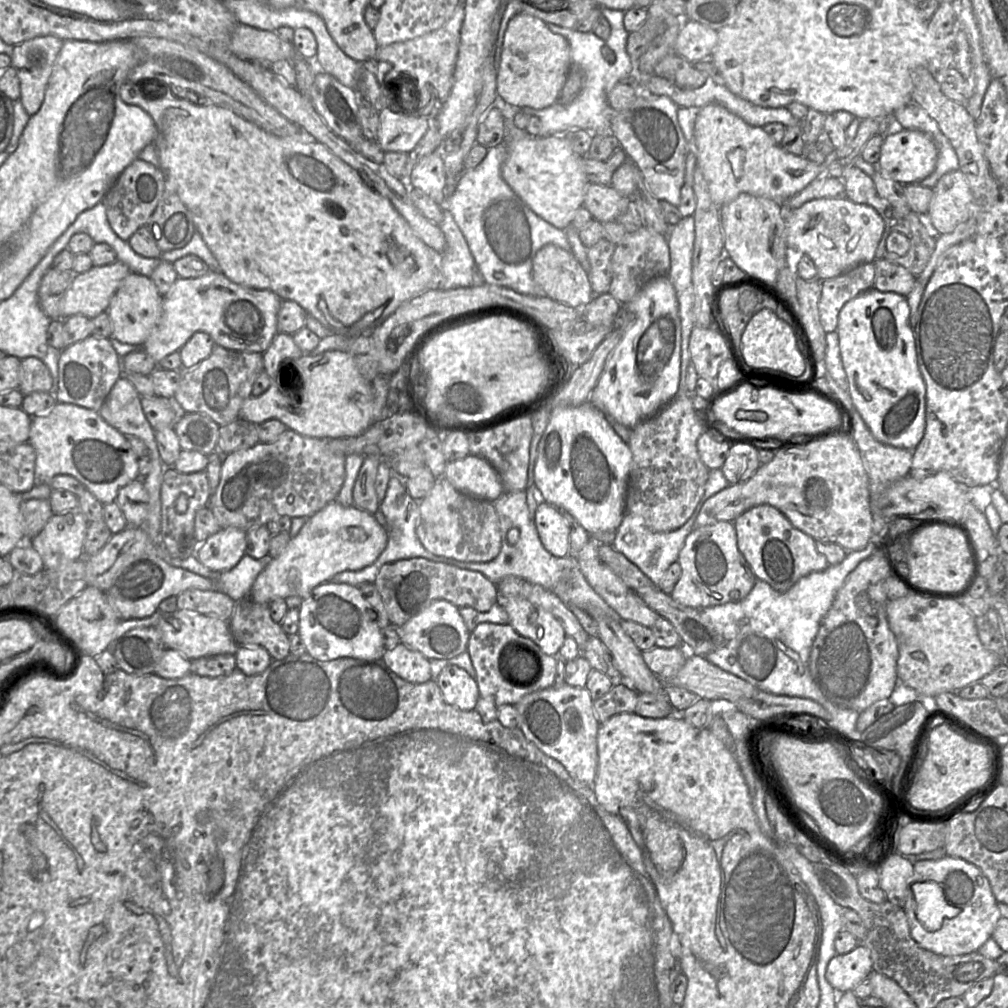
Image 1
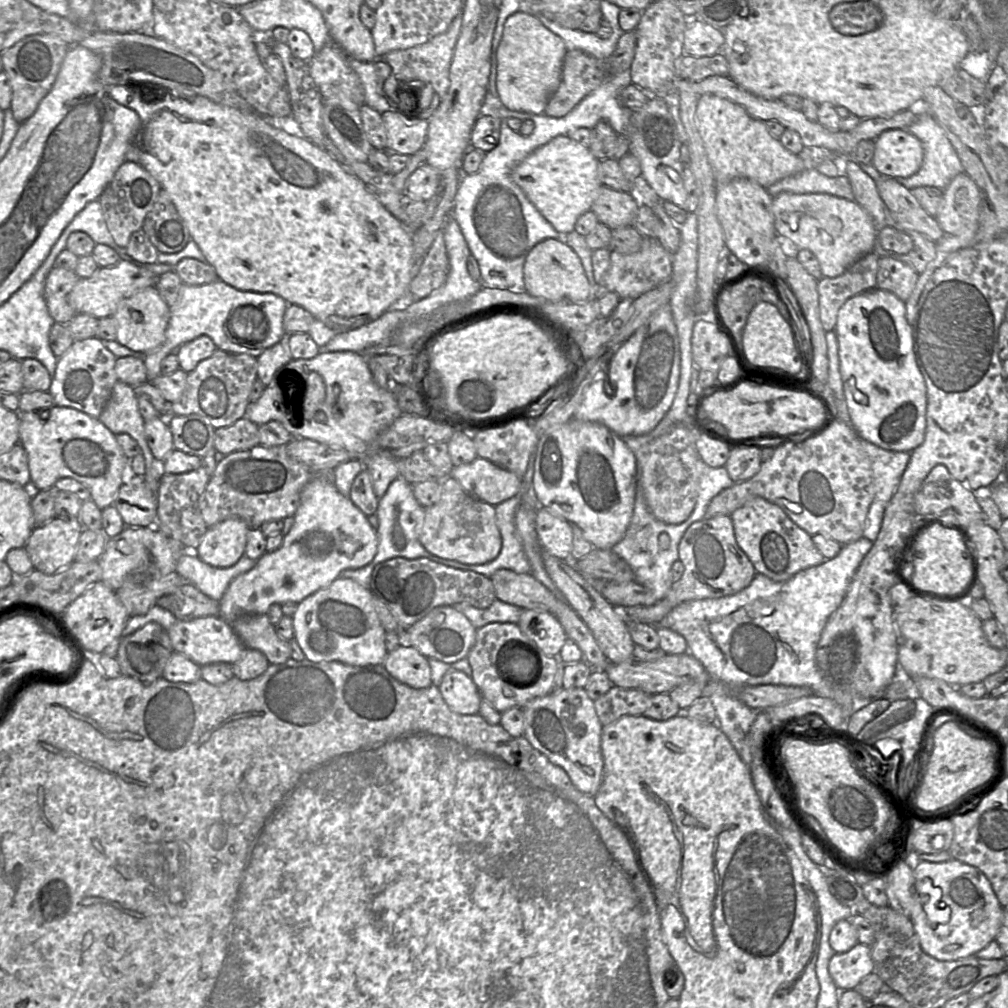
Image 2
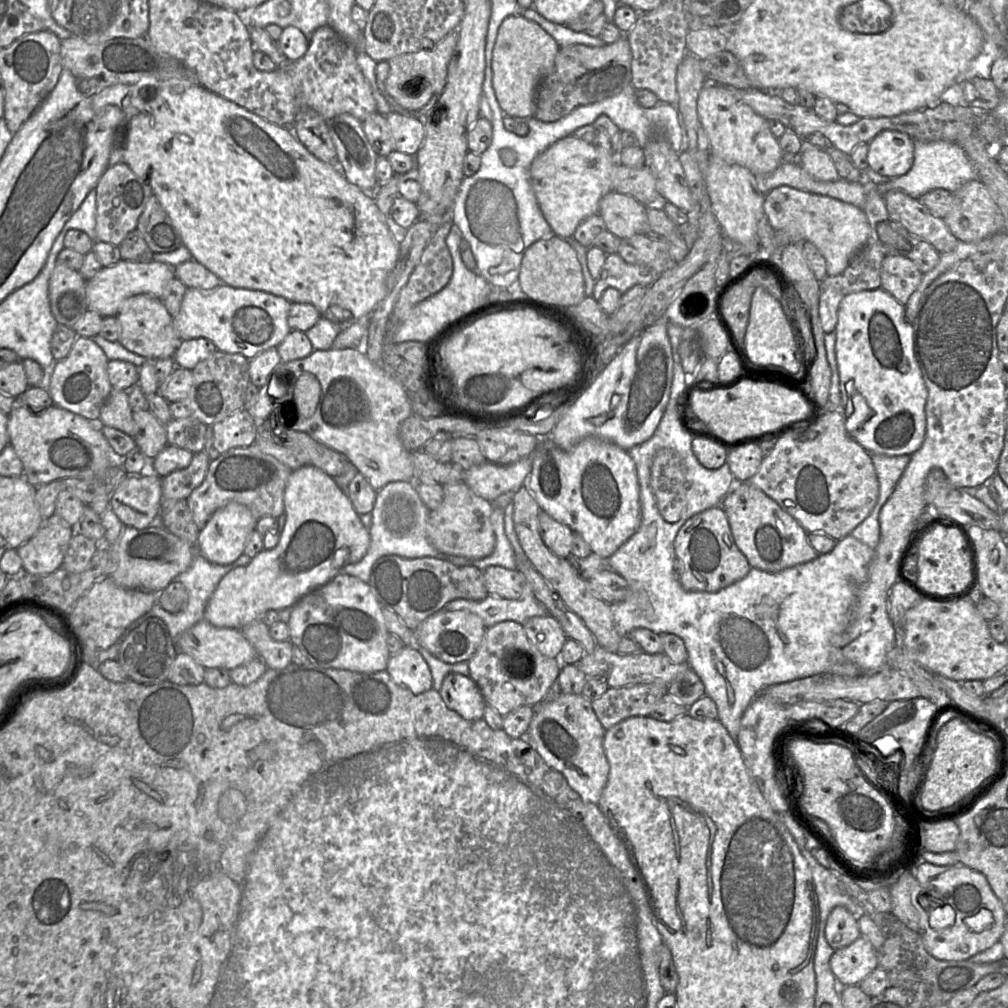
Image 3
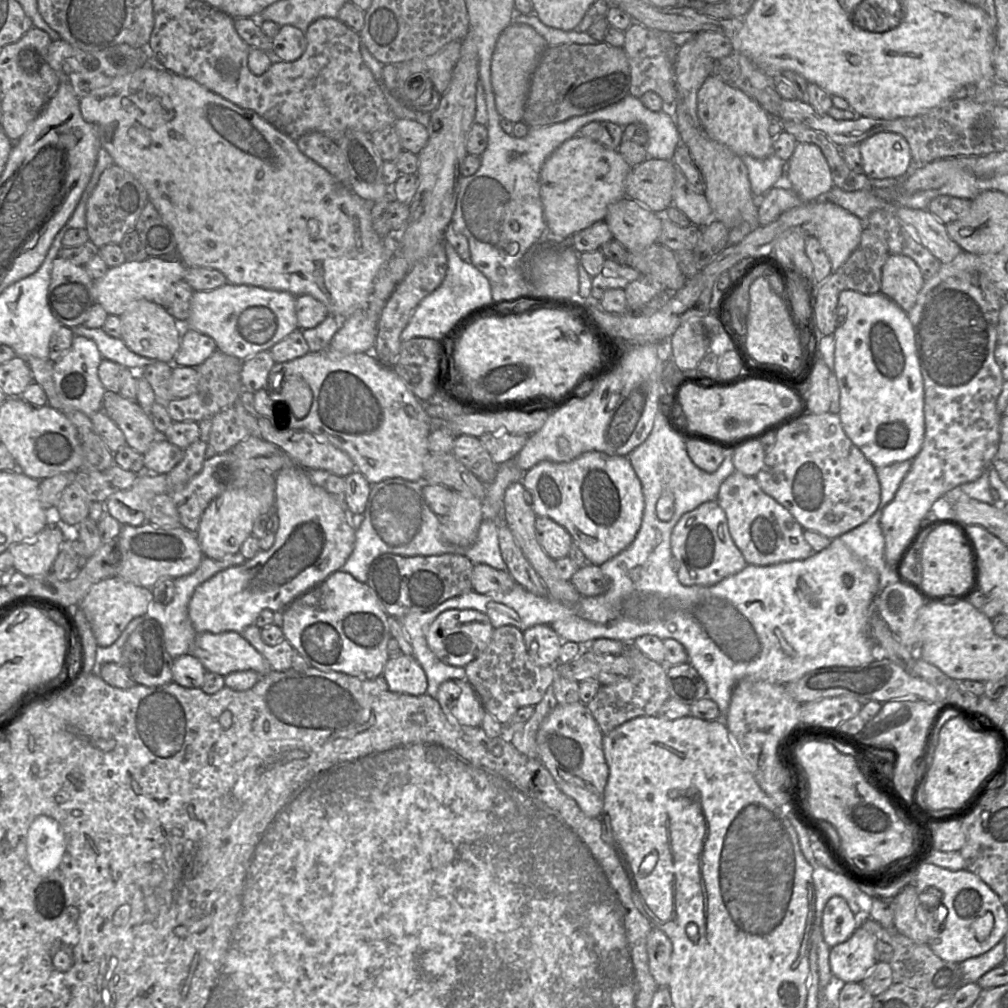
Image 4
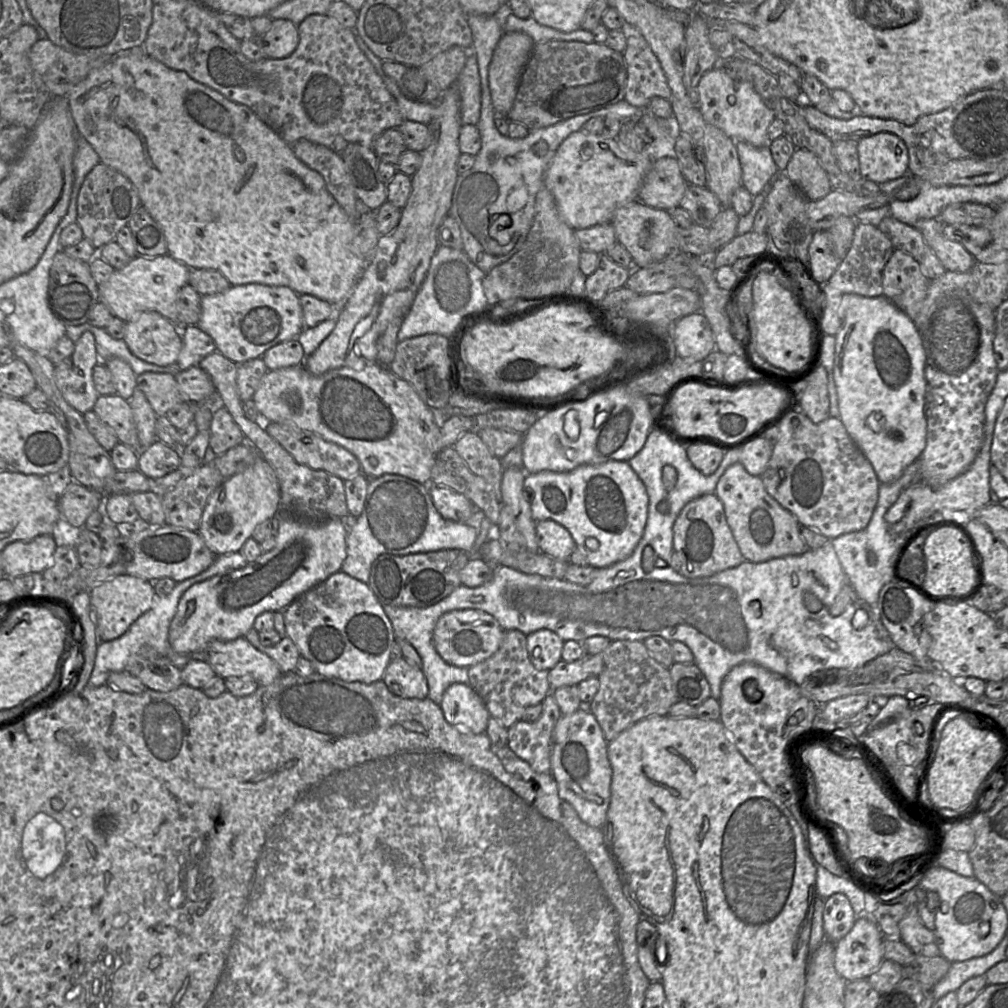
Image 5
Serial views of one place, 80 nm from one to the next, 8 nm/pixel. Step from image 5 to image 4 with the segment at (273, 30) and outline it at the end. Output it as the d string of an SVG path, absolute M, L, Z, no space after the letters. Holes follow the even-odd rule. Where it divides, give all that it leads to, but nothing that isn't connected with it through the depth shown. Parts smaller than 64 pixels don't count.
M283 25L273 39L271 54L274 62L295 61L299 59L306 50L307 41L305 34L297 27Z

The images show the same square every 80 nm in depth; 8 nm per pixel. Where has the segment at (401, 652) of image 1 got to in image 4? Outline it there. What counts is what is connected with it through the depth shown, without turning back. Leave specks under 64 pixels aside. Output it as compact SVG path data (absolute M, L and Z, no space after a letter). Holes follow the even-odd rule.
M401 654L396 658L389 658L382 676L393 692L414 696L427 692L426 674L414 656Z

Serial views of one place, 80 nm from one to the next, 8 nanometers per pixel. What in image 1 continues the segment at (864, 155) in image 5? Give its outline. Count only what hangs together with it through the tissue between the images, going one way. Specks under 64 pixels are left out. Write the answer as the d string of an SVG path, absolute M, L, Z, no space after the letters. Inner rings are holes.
M895 127L884 136L877 168L884 176L903 185L917 184L934 171L936 161L937 147L926 133Z

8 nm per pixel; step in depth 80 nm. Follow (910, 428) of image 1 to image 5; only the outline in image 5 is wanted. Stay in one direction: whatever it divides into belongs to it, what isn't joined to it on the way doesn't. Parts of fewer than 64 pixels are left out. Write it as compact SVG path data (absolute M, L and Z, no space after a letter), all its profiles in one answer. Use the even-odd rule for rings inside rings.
M884 295L842 296L842 324L835 335L833 377L840 420L847 433L871 463L880 483L897 480L926 446L925 352L913 321Z

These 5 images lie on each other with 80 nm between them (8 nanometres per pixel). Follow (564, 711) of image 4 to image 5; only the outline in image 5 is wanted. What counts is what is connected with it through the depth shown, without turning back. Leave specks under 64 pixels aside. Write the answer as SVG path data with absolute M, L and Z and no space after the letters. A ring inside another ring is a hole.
M578 709L569 715L562 715L552 734L551 774L554 777L559 796L570 803L580 819L594 828L602 828L606 821L611 800L612 767L608 758L608 742L596 718L590 711Z

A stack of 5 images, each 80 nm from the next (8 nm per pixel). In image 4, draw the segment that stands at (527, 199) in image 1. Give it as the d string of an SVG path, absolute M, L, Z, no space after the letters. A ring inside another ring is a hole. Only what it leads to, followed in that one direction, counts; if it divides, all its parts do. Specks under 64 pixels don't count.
M580 135L563 142L544 162L540 171L540 197L548 230L554 238L571 238L594 223L604 220L610 204L624 198L624 182L631 169L618 150L611 150L598 141Z

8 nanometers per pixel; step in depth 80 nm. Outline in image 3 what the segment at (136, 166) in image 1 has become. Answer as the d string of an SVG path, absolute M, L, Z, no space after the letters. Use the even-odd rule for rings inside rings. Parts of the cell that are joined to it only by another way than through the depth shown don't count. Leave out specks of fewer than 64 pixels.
M119 162L108 167L96 190L95 242L107 242L119 247L128 233L137 227L137 221L153 192L150 185L139 178L127 164Z

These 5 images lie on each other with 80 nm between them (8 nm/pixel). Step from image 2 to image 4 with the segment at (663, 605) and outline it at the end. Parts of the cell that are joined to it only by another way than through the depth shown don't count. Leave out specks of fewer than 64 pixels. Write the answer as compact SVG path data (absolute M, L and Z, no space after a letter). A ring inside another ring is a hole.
M717 501L704 502L681 517L672 532L671 550L680 561L677 575L685 586L714 585L747 565L731 538L726 514Z

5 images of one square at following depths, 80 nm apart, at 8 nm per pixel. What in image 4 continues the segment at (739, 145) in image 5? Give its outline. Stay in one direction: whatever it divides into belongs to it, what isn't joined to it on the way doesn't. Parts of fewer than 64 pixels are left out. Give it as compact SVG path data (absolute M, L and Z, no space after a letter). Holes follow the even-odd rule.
M771 154L764 159L741 156L748 170L751 191L754 196L765 194L772 187L784 182L786 162Z

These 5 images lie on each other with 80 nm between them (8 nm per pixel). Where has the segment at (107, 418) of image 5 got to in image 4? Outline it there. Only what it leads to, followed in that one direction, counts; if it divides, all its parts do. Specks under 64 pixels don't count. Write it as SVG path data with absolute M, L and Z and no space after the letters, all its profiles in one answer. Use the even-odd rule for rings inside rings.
M106 391L102 409L123 432L126 445L143 454L158 439L150 414L147 414L136 401L130 401L119 393Z

